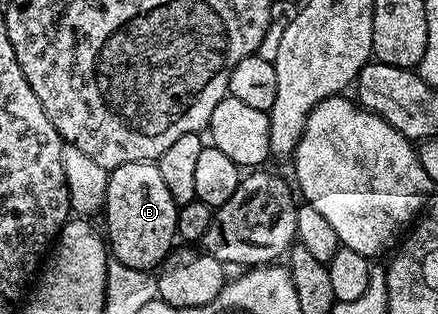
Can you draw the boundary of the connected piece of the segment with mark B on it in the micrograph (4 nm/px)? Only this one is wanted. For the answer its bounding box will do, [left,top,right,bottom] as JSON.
[102,161,176,271]

